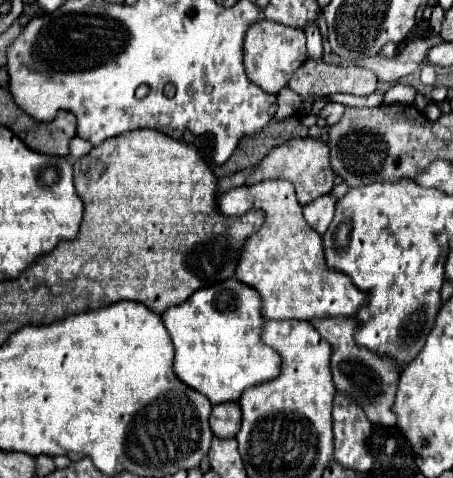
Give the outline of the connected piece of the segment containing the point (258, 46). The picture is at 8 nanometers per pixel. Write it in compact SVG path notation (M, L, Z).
M257 20L249 26L245 32L243 42L243 66L247 72L247 78L255 82L259 88L277 94L281 88L287 86L287 80L293 76L293 72L307 60L307 48L305 48L305 36L299 28L283 26L279 22L271 20Z

